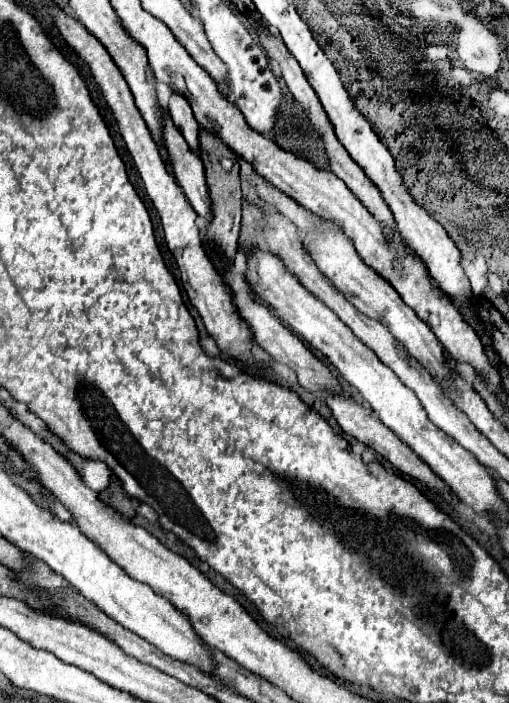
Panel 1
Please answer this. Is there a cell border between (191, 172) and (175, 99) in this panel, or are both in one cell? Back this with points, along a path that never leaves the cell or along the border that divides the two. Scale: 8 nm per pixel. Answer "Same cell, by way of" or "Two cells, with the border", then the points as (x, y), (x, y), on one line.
Two cells, with the border (167, 109), (169, 110), (169, 119), (173, 120), (176, 128), (185, 138), (185, 143), (188, 143), (188, 146), (194, 152), (199, 153)

